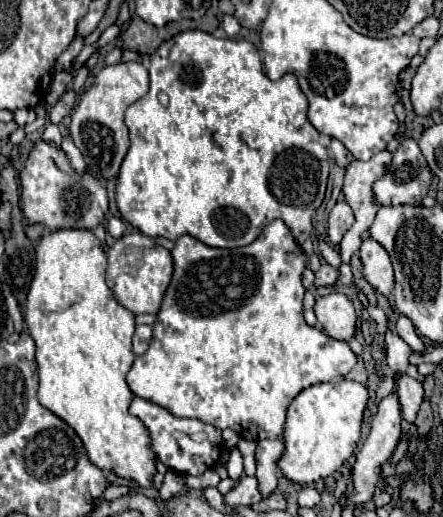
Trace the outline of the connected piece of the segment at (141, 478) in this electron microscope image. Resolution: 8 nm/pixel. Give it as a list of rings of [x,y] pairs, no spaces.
[[[57,229],[57,231],[51,231],[51,233],[43,235],[37,241],[35,257],[37,257],[35,259],[35,275],[33,275],[33,281],[31,281],[31,287],[29,287],[29,293],[27,293],[27,303],[25,303],[25,321],[27,321],[29,335],[33,337],[33,341],[37,345],[35,361],[37,361],[37,371],[39,371],[39,393],[37,393],[39,403],[43,407],[47,407],[49,411],[53,411],[57,417],[65,419],[77,431],[77,435],[81,437],[81,441],[83,441],[83,445],[89,453],[91,463],[95,463],[101,469],[113,469],[119,477],[133,479],[145,489],[153,487],[153,477],[155,471],[157,471],[155,469],[155,455],[153,455],[153,451],[149,451],[149,433],[145,431],[145,425],[137,417],[129,415],[129,403],[133,399],[133,393],[125,383],[125,377],[127,377],[127,373],[129,373],[129,369],[135,361],[135,355],[131,351],[131,337],[133,337],[133,331],[135,331],[135,315],[129,309],[125,309],[123,305],[119,305],[119,301],[115,299],[115,293],[105,283],[105,269],[107,269],[105,247],[99,243],[95,233],[89,231],[89,229]]]

